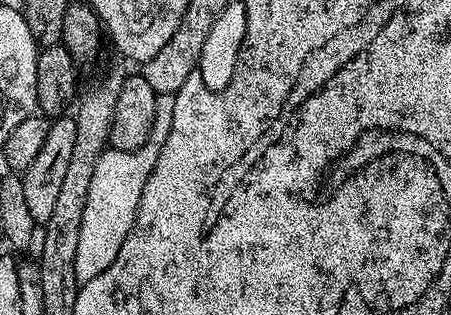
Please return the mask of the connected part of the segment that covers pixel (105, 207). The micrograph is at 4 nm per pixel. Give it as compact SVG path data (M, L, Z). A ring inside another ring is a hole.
M156 123L150 137L139 149L120 151L107 148L100 155L96 169L92 171L80 223L79 242L76 243L76 279L80 283L96 279L96 275L108 271L108 267L112 267L112 259L120 255L120 247L134 222L144 183L148 183L148 175L152 173L156 167L156 159L160 157L166 130L165 124Z

